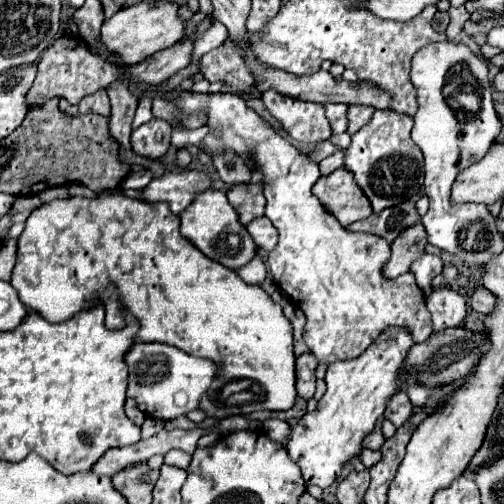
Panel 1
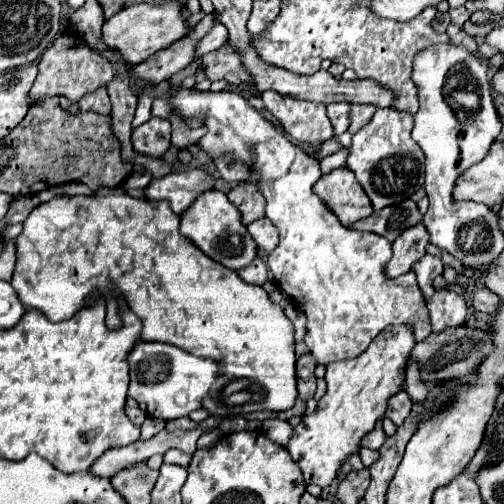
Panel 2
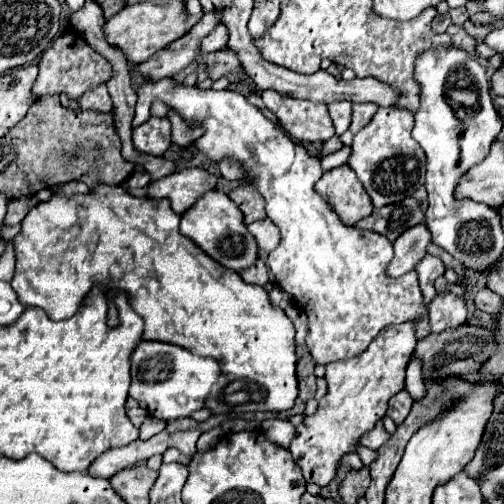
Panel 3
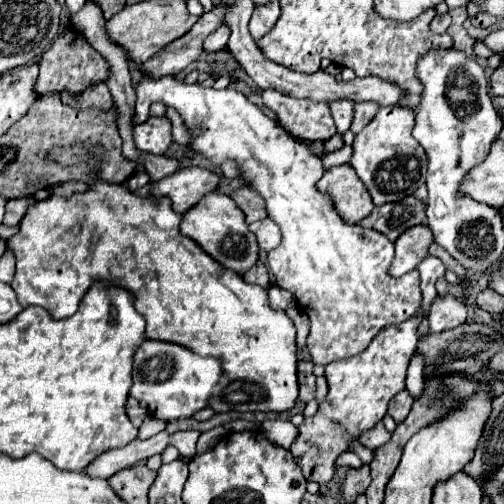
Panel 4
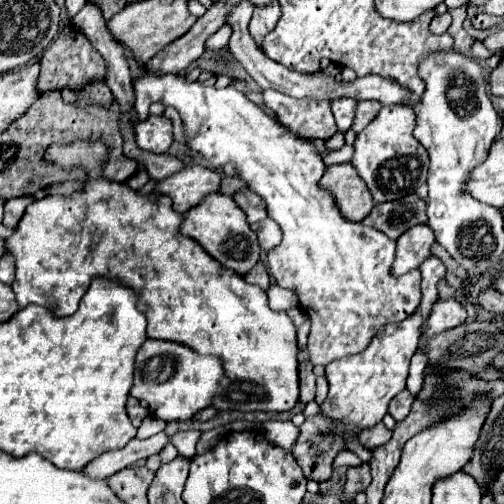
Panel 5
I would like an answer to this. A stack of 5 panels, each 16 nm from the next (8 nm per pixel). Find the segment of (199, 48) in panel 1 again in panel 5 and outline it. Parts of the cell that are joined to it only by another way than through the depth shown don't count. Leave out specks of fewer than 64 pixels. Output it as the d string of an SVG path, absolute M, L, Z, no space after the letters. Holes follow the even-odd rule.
M226 24L226 26L222 26L218 32L214 32L214 34L208 38L206 48L208 48L210 52L218 52L218 50L226 48L230 34L232 34L232 28L228 28L228 24Z

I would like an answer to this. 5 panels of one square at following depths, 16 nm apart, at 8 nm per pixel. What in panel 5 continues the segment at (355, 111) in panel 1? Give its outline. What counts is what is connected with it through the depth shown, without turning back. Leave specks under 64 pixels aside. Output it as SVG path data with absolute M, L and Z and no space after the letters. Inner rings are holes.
M358 102L358 104L356 104L356 116L354 116L352 130L358 134L368 122L372 122L380 106L382 106L382 104L376 104L376 102Z

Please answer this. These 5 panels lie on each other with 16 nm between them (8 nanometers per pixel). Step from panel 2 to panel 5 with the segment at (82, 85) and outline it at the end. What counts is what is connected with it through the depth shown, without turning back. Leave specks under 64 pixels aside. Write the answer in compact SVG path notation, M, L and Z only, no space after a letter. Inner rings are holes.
M66 26L62 30L62 34L52 42L52 46L44 52L44 56L40 60L40 78L38 78L36 90L40 94L52 92L52 90L64 90L64 88L80 92L88 84L98 82L98 80L106 80L104 58L92 48L92 44L88 44L88 38L80 30Z

